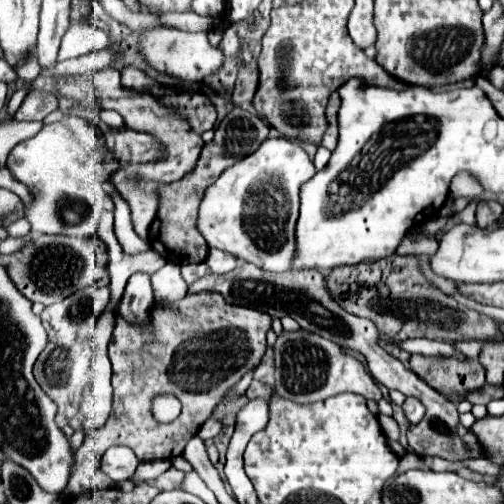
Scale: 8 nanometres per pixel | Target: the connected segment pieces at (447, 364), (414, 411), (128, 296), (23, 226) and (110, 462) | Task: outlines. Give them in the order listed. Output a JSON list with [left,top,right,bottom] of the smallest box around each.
[[411,353,485,401],[403,397,425,423],[119,273,153,325],[7,219,31,237],[101,447,139,483]]

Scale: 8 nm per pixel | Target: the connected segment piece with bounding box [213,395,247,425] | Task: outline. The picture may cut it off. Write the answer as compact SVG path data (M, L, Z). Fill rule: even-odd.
M235 397L235 399L223 399L215 411L213 411L213 417L221 421L221 425L235 425L235 415L237 411L247 403L247 397Z

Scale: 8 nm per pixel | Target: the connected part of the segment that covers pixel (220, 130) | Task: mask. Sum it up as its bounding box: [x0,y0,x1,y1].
[149,107,269,265]

